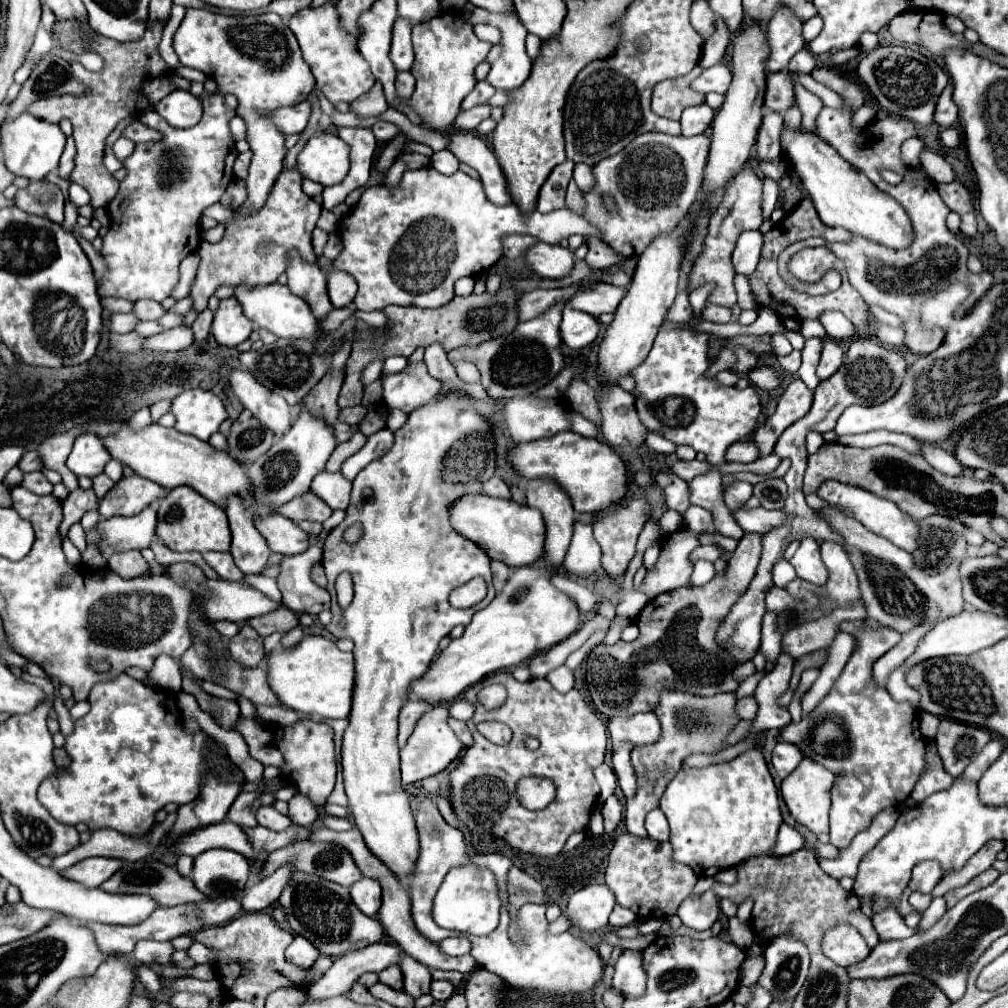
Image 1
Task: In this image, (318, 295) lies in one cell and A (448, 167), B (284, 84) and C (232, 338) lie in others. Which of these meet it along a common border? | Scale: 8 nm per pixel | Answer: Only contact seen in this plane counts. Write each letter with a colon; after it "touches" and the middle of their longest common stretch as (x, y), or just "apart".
A: apart
B: apart
C: apart

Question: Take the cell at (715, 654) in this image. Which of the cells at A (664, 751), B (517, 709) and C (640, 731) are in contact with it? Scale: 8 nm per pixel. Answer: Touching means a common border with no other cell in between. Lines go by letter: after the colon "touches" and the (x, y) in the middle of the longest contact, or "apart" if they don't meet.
A: touches (689, 691)
B: touches (596, 711)
C: touches (630, 714)

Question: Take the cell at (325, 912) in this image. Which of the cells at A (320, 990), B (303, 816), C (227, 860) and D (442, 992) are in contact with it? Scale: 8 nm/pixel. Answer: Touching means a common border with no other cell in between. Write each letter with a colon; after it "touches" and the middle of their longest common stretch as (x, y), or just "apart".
A: touches (360, 948)
B: apart
C: apart
D: apart

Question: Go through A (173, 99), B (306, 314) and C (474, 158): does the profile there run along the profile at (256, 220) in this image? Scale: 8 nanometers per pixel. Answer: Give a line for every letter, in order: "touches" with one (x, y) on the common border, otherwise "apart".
A: apart
B: touches (256, 286)
C: apart

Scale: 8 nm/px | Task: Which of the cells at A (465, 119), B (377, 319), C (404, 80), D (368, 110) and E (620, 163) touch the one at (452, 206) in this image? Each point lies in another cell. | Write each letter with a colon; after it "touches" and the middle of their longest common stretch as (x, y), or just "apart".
A: apart
B: touches (368, 311)
C: apart
D: apart
E: touches (594, 226)

